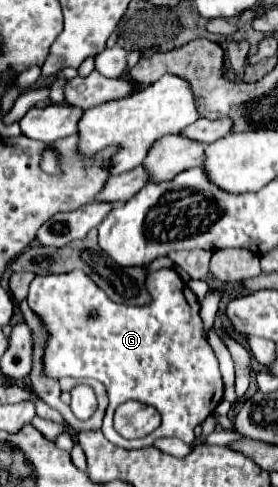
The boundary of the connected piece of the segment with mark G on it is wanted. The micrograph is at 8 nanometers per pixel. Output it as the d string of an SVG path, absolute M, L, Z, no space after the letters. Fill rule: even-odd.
M159 269L159 271L149 273L149 275L147 275L147 291L151 293L151 301L149 301L147 305L155 305L155 307L159 305L159 307L163 307L163 313L147 313L145 307L131 307L131 305L117 305L117 303L113 303L87 275L83 275L83 271L71 271L71 273L61 273L61 275L37 275L37 277L33 279L31 287L29 287L29 297L27 297L27 301L29 301L31 309L43 319L43 323L45 323L49 335L51 335L51 337L49 337L47 351L45 351L45 373L47 373L49 377L53 377L53 379L59 379L59 377L93 377L93 379L99 379L99 381L105 385L107 395L109 395L109 407L107 407L107 413L105 413L105 421L103 421L103 429L101 429L101 431L103 431L103 435L105 435L109 441L113 441L115 445L119 445L119 447L123 447L123 449L149 447L149 445L151 445L155 439L159 439L159 437L177 437L177 439L185 441L187 445L191 445L193 439L195 439L193 429L195 429L197 425L201 425L201 423L213 413L213 409L217 407L217 403L223 399L223 381L221 381L221 373L219 373L217 355L215 355L213 347L207 343L207 339L205 339L205 335L203 335L203 321L199 316L200 305L197 303L195 295L193 295L193 291L187 287L186 283L181 281L181 277L179 277L173 269ZM129 399L141 401L141 403L145 403L145 405L151 405L151 407L155 407L155 409L161 413L161 425L157 427L157 431L153 431L151 435L147 435L147 437L143 437L143 439L135 439L135 441L127 441L127 439L119 437L119 433L113 429L113 411L117 409L119 403L125 403L125 401L129 401Z

